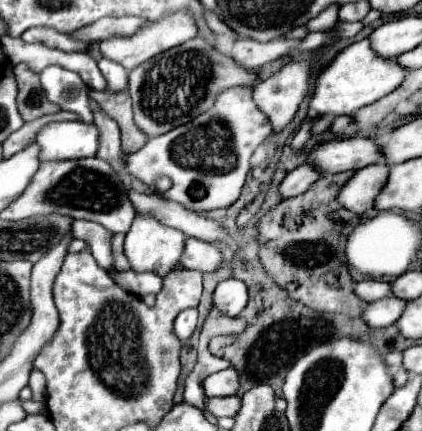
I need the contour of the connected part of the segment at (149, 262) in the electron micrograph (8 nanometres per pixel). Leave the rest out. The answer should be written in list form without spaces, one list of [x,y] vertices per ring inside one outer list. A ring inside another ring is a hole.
[[[138,214],[126,234],[126,242],[124,242],[124,254],[132,264],[132,270],[136,272],[156,272],[158,276],[164,276],[166,272],[170,272],[184,250],[184,240],[186,236],[176,230],[176,228],[168,228],[164,226],[160,220],[156,220],[152,214]]]

